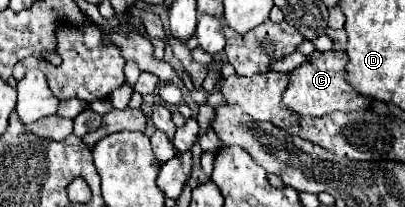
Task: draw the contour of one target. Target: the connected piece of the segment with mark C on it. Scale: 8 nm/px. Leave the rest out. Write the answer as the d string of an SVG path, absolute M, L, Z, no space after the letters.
M313 51L303 65L289 73L289 85L283 93L283 105L297 117L313 117L313 115L327 115L333 111L355 111L355 109L369 109L371 97L359 95L345 79L345 51Z

